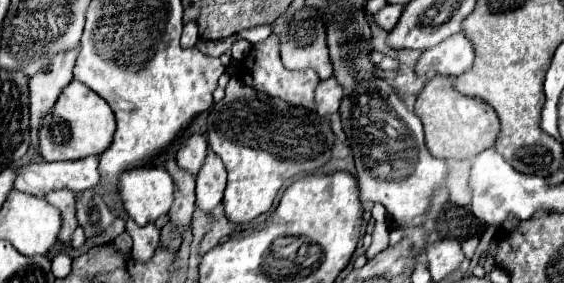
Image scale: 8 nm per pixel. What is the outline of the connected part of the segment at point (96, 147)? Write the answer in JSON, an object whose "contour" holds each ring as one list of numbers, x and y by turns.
{"contour":[[73,81,63,89,55,103,55,111,47,115,39,131,39,151,45,161,79,161,91,155,101,155,115,137,115,115,111,107,95,91,79,81]]}

